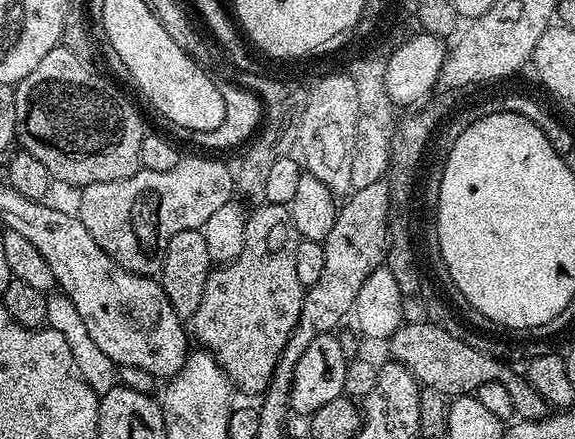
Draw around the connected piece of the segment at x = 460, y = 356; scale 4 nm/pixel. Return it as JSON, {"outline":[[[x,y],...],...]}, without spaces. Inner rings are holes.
{"outline":[[[406,322],[394,331],[387,346],[391,353],[390,358],[394,362],[405,364],[422,386],[437,389],[448,398],[474,394],[481,385],[497,381],[508,390],[515,414],[520,420],[537,420],[548,416],[549,405],[532,389],[531,383],[522,372],[517,373],[512,368],[514,366],[506,360],[473,349],[440,326],[429,322]]]}

